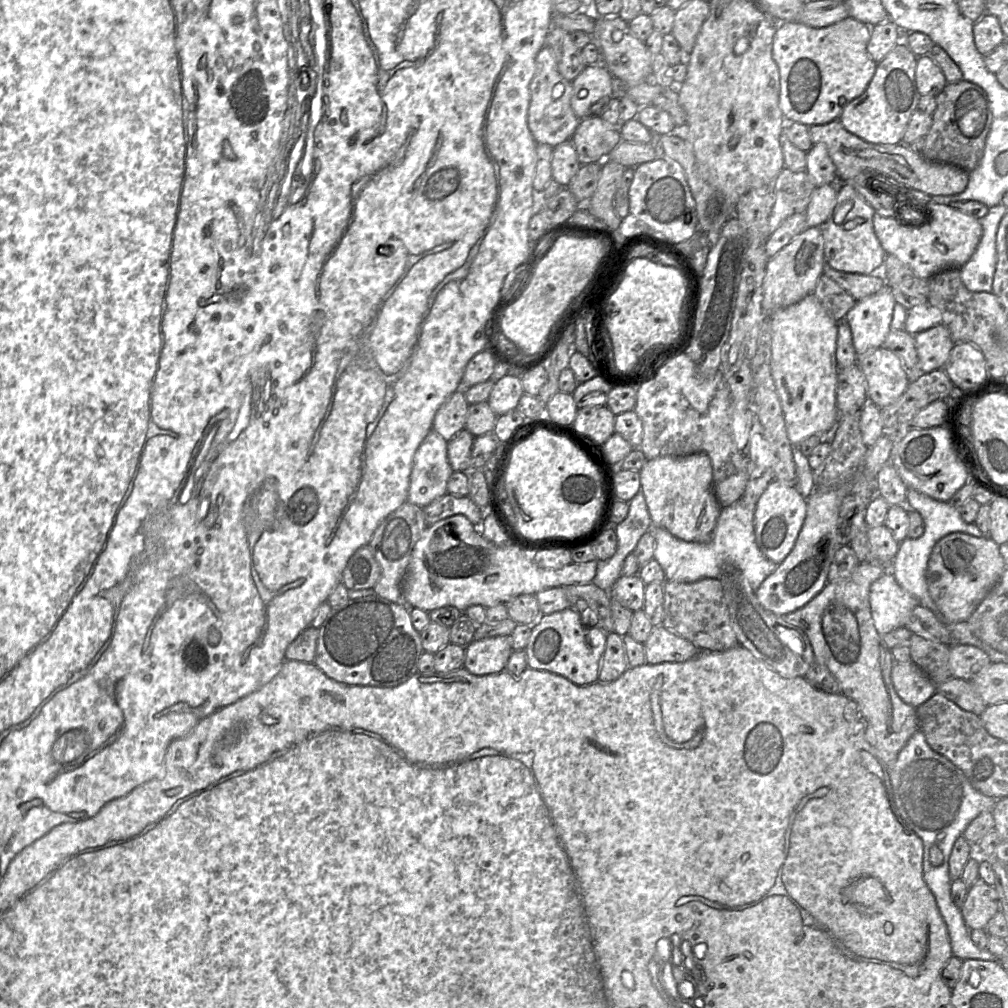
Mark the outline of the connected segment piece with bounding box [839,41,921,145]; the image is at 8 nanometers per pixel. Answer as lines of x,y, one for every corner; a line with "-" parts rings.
904,41
898,42
876,64
875,73
865,91
843,108
839,117
842,126
872,144
901,144
910,117
917,109
921,96
915,79
917,58

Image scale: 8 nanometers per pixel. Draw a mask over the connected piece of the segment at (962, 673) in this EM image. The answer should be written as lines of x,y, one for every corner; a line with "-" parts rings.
968,644
950,646
949,665
953,677
971,681
985,666
991,663
981,649

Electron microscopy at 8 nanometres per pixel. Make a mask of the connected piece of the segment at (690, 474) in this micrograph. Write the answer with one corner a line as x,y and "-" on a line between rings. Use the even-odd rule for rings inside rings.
706,453
646,460
639,473
653,526
664,528
686,542
709,543
712,540
722,507
713,490
712,463

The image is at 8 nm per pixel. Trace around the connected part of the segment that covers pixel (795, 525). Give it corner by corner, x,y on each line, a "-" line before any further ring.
771,481
759,498
754,512
756,543
770,561
780,564
790,553
804,523
807,499
794,486
782,481

